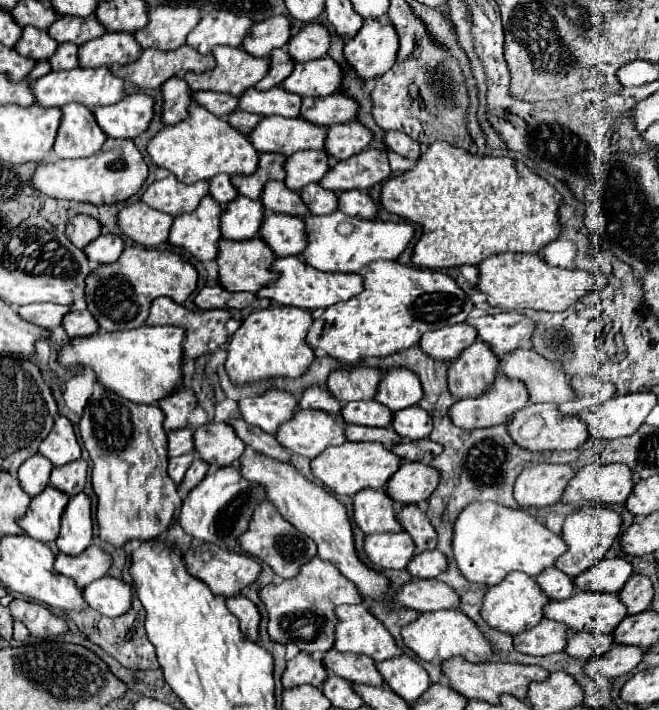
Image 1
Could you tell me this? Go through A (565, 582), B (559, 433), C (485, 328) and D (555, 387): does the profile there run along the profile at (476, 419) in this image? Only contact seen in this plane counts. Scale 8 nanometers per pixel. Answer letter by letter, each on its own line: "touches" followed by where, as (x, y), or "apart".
A: apart
B: touches (517, 412)
C: apart
D: touches (520, 380)

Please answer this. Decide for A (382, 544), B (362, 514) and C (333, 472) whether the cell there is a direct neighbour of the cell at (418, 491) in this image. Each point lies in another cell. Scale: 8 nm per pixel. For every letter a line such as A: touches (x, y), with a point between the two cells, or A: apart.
A: apart
B: touches (390, 497)
C: touches (393, 474)

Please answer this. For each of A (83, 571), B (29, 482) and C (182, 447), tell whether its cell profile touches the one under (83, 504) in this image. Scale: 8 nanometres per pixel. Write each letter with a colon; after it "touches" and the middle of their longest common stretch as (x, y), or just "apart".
A: touches (77, 554)
B: apart
C: apart

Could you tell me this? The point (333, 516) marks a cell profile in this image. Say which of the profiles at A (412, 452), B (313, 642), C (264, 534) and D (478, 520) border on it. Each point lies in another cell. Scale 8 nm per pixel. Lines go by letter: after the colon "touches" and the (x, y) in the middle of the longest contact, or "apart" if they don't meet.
A: apart
B: touches (343, 575)
C: touches (294, 525)
D: apart

